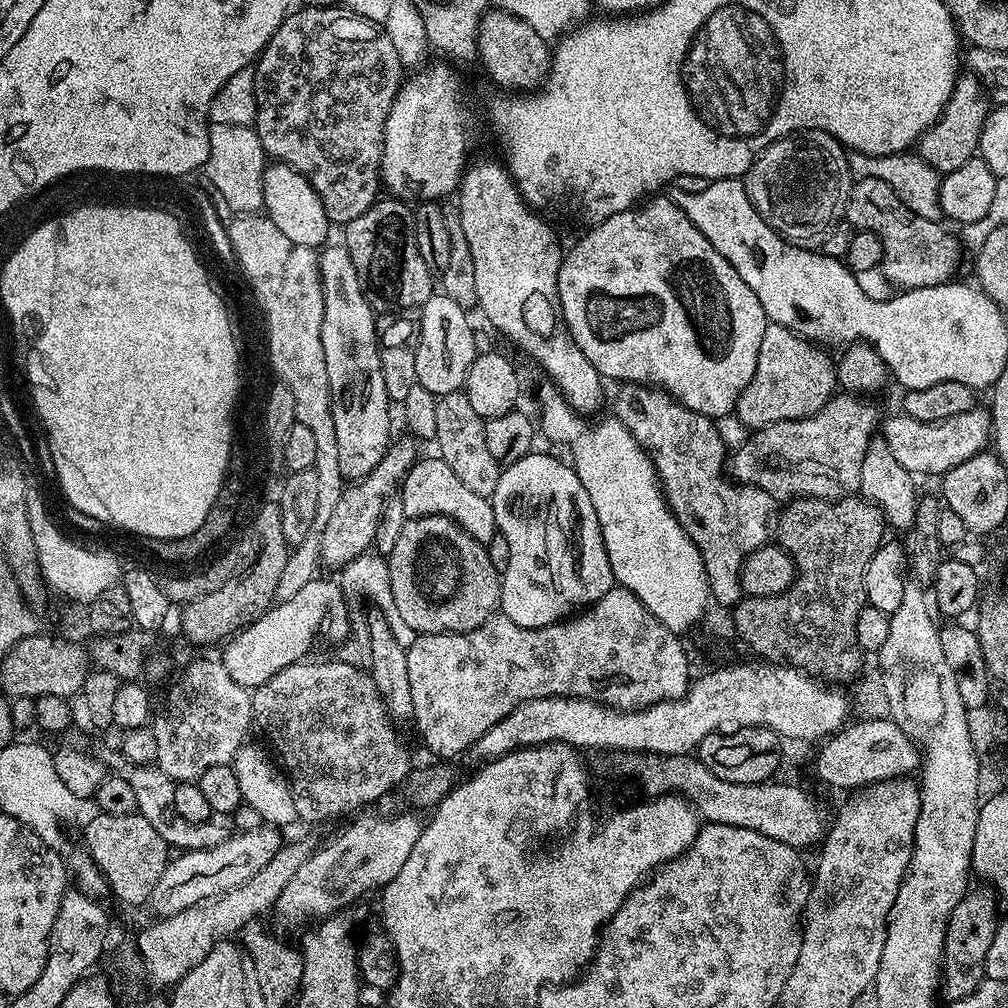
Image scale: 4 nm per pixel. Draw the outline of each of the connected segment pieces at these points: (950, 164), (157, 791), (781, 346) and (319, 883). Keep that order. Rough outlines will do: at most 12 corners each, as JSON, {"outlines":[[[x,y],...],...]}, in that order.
{"outlines":[[[957,75],[918,155],[947,174],[977,155],[990,101]],[[119,750],[102,759],[134,789],[136,812],[169,849],[206,850],[229,829],[176,814],[177,782]],[[769,323],[735,415],[812,416],[837,391],[823,347]],[[360,816],[302,862],[274,912],[335,916],[402,870],[422,820]]]}

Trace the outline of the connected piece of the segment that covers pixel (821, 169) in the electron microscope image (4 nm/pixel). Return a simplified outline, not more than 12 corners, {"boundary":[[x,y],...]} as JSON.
{"boundary":[[809,130],[769,144],[743,177],[789,242],[844,216],[848,152]]}

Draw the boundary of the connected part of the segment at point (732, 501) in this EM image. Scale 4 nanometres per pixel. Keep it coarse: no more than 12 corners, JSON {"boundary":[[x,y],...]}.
{"boundary":[[625,383],[620,420],[702,554],[711,599],[742,599],[777,501],[726,475],[713,417]]}

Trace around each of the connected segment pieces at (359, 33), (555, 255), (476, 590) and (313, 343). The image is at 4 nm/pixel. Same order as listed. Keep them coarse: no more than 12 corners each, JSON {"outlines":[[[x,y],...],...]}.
{"outlines":[[[289,11],[254,64],[265,157],[336,218],[382,192],[379,24]],[[499,159],[458,189],[479,311],[575,412],[605,381],[560,312],[555,230]],[[445,516],[409,518],[387,553],[413,633],[497,615],[502,573]],[[260,222],[254,300],[278,378],[318,454],[318,514],[289,551],[276,600],[321,567],[320,535],[346,487],[322,350],[322,269]]]}

